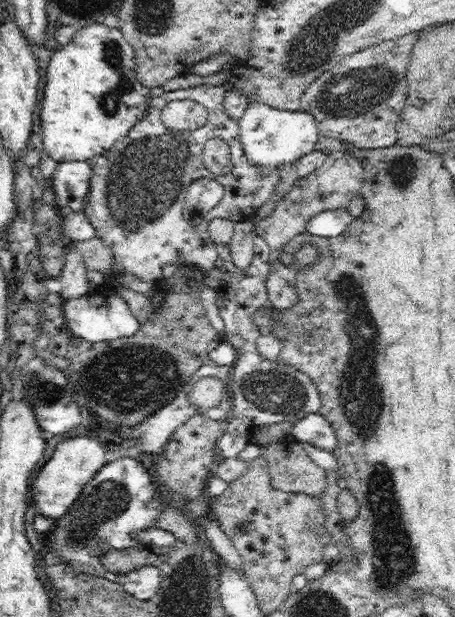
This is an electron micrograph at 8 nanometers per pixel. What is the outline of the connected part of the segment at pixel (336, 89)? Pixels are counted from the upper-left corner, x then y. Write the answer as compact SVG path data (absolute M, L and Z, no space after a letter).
M417 31L344 56L310 83L301 97L301 109L314 116L319 134L362 150L376 151L397 143L396 123L407 101L406 67L420 35L422 31Z

